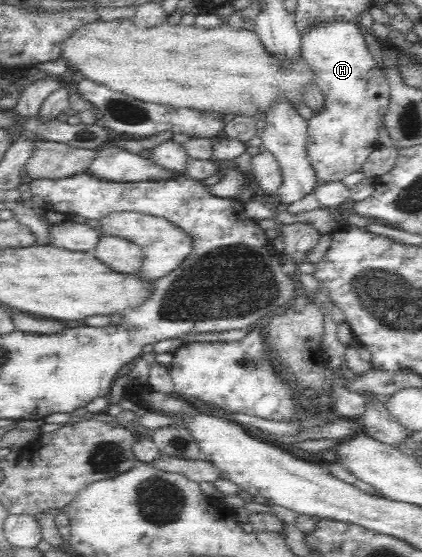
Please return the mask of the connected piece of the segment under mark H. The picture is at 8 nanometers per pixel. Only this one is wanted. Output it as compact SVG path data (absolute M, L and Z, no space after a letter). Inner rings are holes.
M321 21L308 28L300 41L301 57L318 74L317 86L326 98L326 110L307 120L306 150L321 184L360 171L370 153L381 146L376 138L388 108L390 86L376 68L362 32L357 21Z

